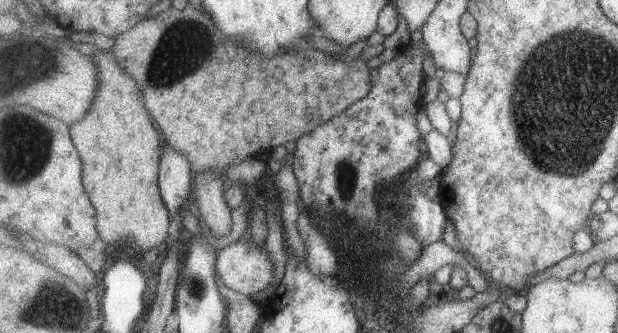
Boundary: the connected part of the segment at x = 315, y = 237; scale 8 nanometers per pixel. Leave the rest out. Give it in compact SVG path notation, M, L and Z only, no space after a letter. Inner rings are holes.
M303 207L298 218L298 227L300 236L305 242L310 269L316 275L334 277L342 260L333 246L325 240L322 232L314 225L311 214Z

